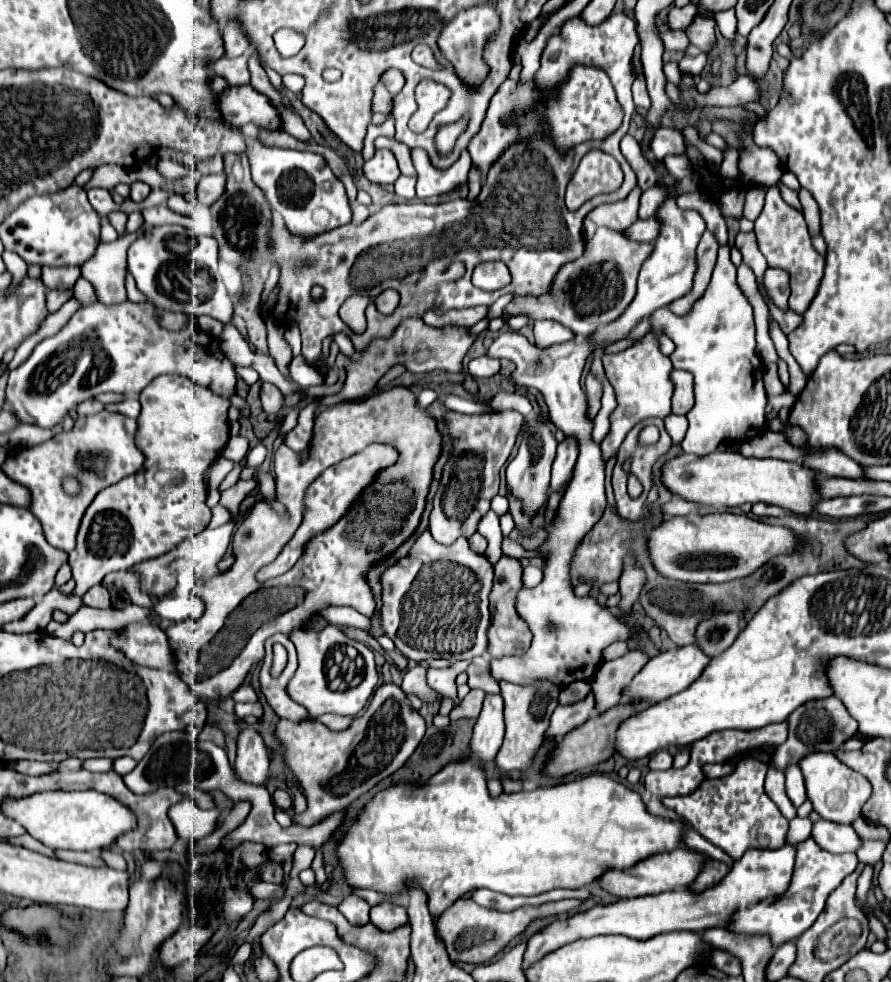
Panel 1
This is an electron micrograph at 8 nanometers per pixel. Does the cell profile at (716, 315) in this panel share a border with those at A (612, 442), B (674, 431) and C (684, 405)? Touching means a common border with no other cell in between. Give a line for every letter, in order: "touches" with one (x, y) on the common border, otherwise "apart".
A: touches (659, 329)
B: touches (686, 430)
C: touches (693, 386)

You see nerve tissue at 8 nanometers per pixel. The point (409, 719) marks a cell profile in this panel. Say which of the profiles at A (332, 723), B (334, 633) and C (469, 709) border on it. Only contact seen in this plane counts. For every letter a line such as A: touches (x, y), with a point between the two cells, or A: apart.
A: touches (331, 729)
B: touches (367, 703)
C: apart

